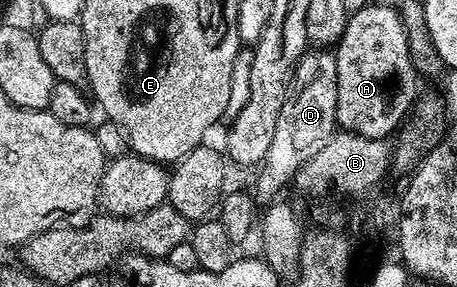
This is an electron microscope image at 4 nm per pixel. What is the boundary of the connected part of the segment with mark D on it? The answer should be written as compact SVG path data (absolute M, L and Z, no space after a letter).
M327 51L306 52L295 64L294 82L297 86L281 108L273 143L257 167L259 176L255 179L253 191L256 196L264 195L267 201L274 200L283 185L293 175L298 176L302 172L306 163L325 147L337 129L337 69L334 54Z

